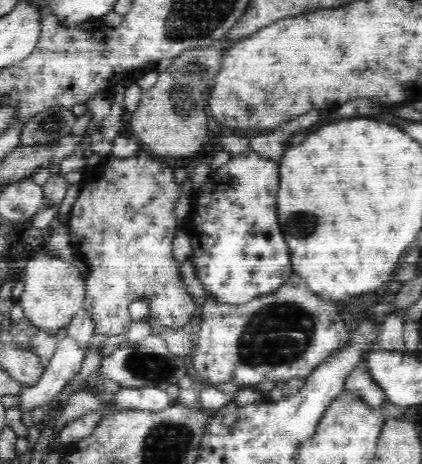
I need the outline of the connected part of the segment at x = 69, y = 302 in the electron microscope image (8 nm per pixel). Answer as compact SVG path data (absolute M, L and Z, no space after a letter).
M42 253L29 260L18 278L24 285L24 291L18 299L19 304L24 311L25 320L33 327L55 335L59 329L69 326L73 316L83 310L85 278L81 278L74 263Z

